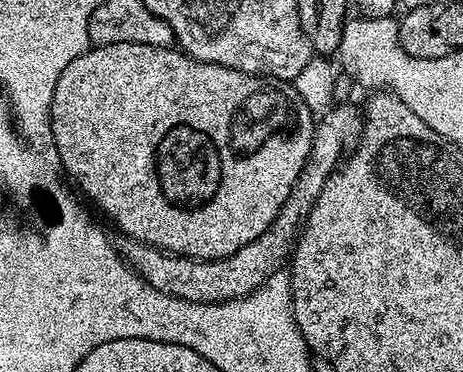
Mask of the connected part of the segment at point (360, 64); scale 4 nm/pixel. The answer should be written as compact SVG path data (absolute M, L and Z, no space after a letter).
M353 16L347 19L343 24L341 44L337 51L342 68L351 76L359 76L363 80L372 80L381 88L389 84L390 91L395 93L406 107L411 109L411 57L407 58L405 50L399 50L402 46L400 42L399 23L394 17L389 18L364 18L362 16Z

